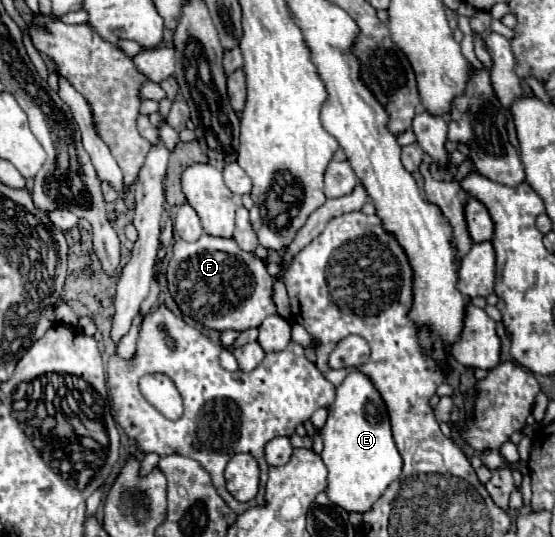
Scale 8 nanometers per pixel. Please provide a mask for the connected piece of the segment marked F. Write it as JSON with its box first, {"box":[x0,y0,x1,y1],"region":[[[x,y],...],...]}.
{"box":[168,234,276,332],"region":[[[202,234],[196,242],[186,242],[186,240],[176,240],[174,244],[174,254],[168,264],[168,290],[172,298],[176,300],[178,308],[182,310],[184,316],[192,318],[194,322],[200,322],[204,328],[224,332],[224,330],[248,330],[248,328],[258,328],[266,316],[276,314],[274,306],[274,278],[268,274],[266,264],[256,258],[250,252],[244,252],[234,240],[226,238],[216,238]]]}

